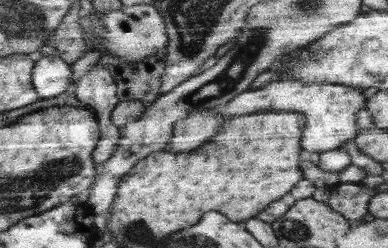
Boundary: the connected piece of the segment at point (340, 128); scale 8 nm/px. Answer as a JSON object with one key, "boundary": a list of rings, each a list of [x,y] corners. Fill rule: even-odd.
{"boundary":[[[281,79],[278,82],[271,82],[269,85],[261,89],[248,89],[239,95],[236,95],[231,102],[227,102],[224,106],[217,108],[217,113],[221,117],[237,117],[237,115],[247,115],[256,112],[270,112],[271,109],[277,111],[294,111],[301,112],[306,115],[306,127],[302,134],[301,147],[305,155],[312,152],[324,152],[336,150],[350,139],[355,139],[359,133],[357,125],[357,113],[359,109],[366,107],[367,98],[363,95],[361,88],[352,88],[345,84],[336,83],[303,83],[303,80]]]}

